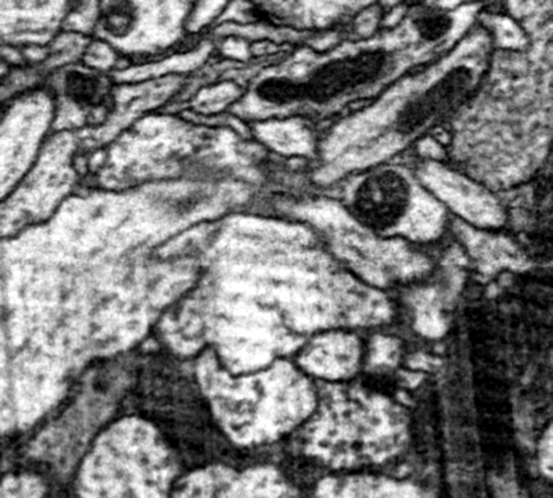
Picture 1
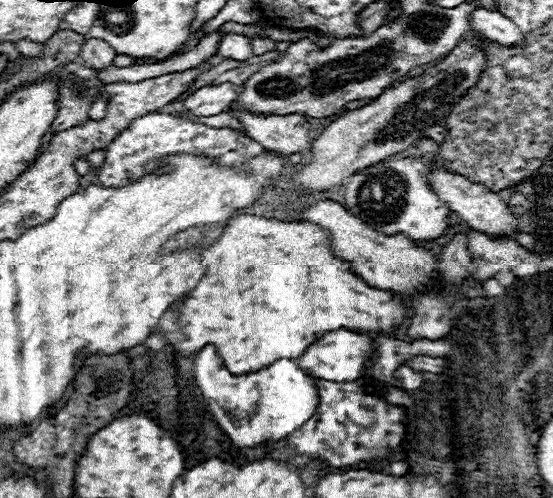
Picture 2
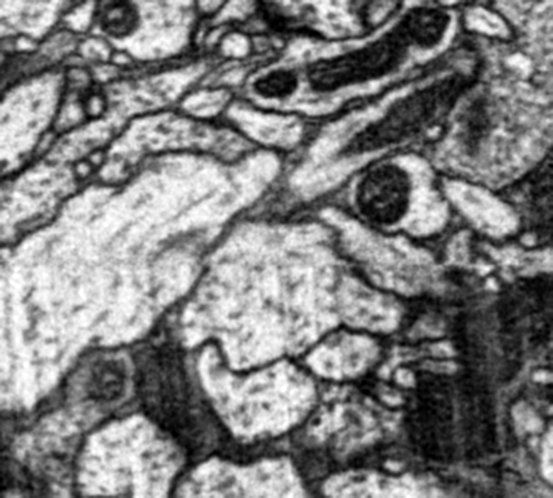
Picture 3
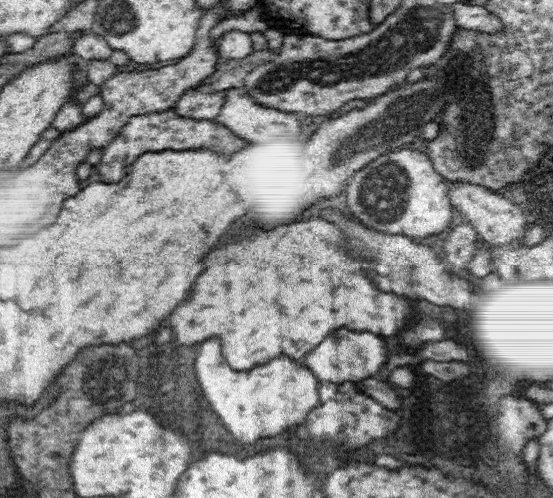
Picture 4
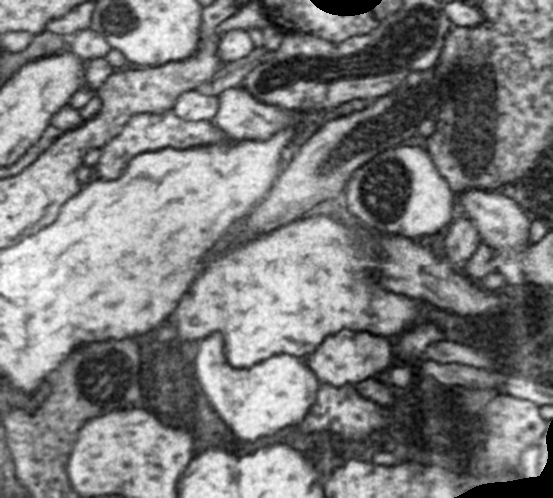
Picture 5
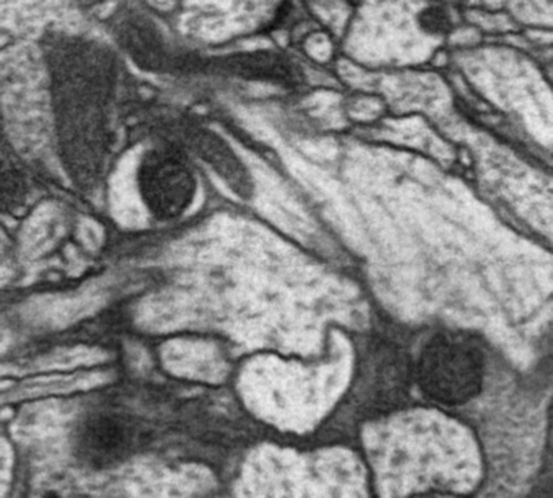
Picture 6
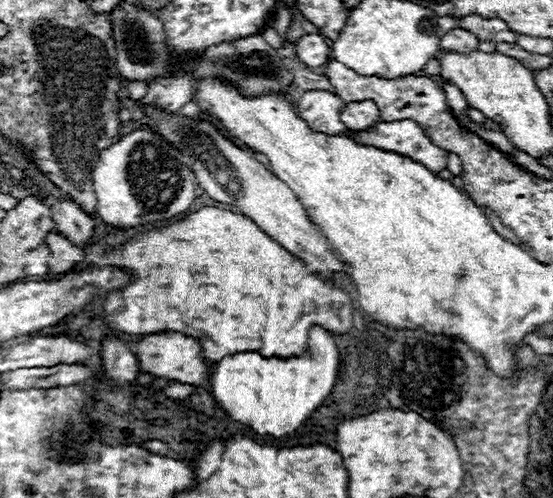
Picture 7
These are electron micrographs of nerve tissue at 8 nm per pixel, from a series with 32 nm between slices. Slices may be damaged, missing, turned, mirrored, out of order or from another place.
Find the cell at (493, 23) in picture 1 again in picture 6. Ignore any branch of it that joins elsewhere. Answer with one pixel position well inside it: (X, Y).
(102, 11)

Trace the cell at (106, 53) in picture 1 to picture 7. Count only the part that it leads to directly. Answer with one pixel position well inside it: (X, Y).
(457, 41)

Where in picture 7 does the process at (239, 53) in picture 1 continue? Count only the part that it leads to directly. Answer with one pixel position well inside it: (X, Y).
(313, 51)

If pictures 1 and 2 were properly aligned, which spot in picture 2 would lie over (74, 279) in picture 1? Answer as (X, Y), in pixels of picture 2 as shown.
(74, 279)

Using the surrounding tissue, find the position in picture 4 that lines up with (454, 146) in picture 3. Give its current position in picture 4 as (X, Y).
(454, 146)

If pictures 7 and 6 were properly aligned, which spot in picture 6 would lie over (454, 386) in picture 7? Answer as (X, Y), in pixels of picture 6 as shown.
(473, 378)

